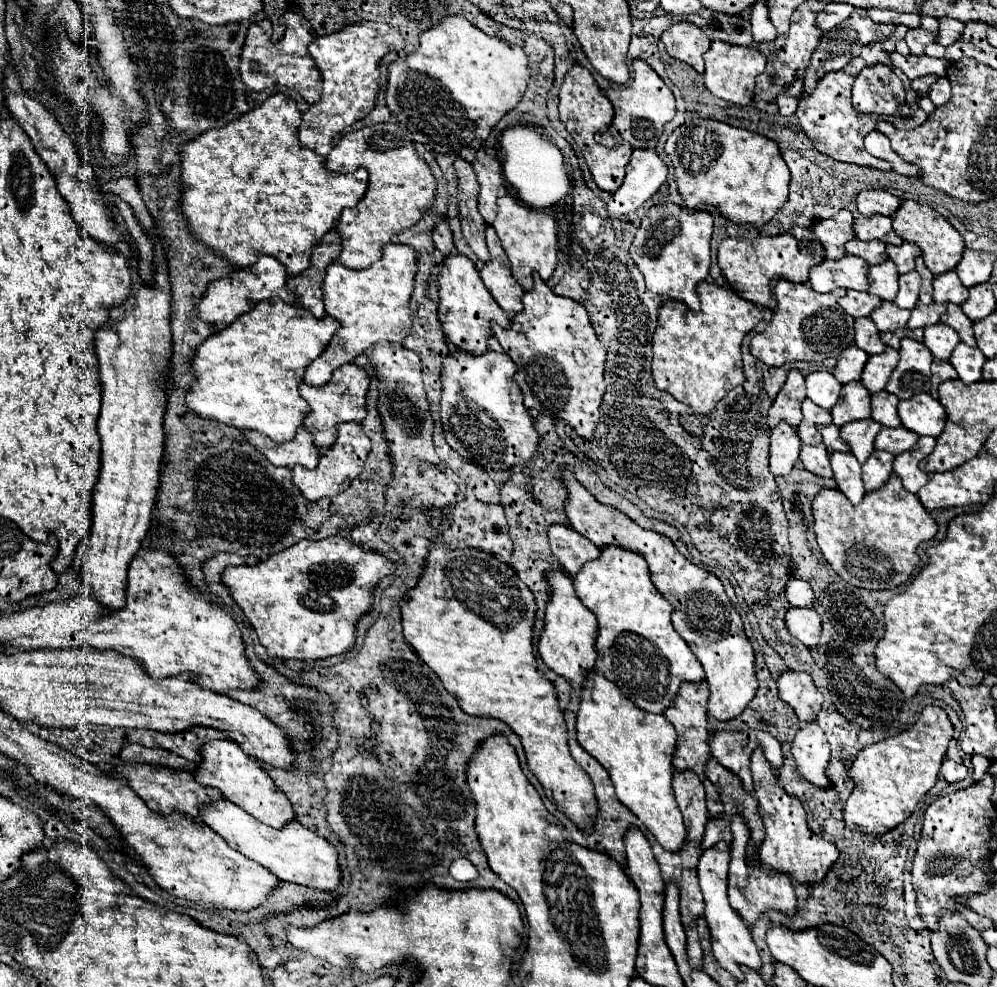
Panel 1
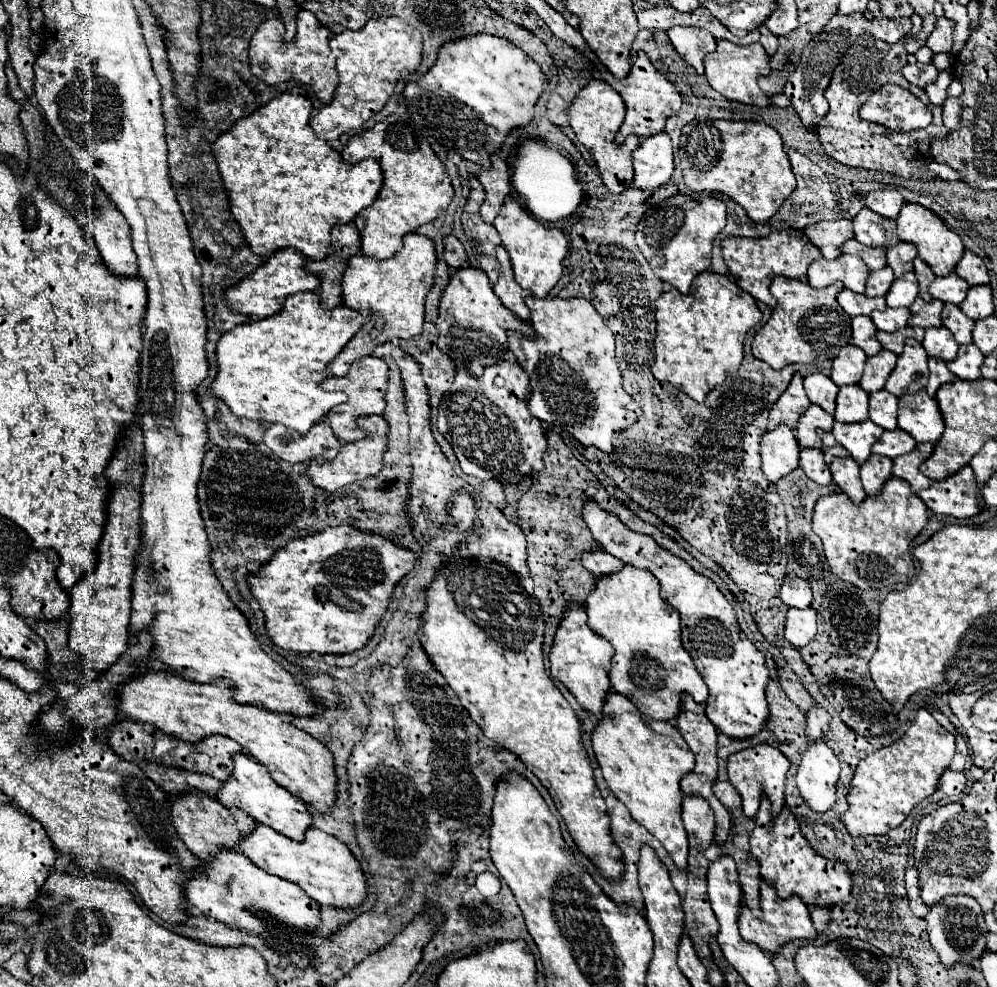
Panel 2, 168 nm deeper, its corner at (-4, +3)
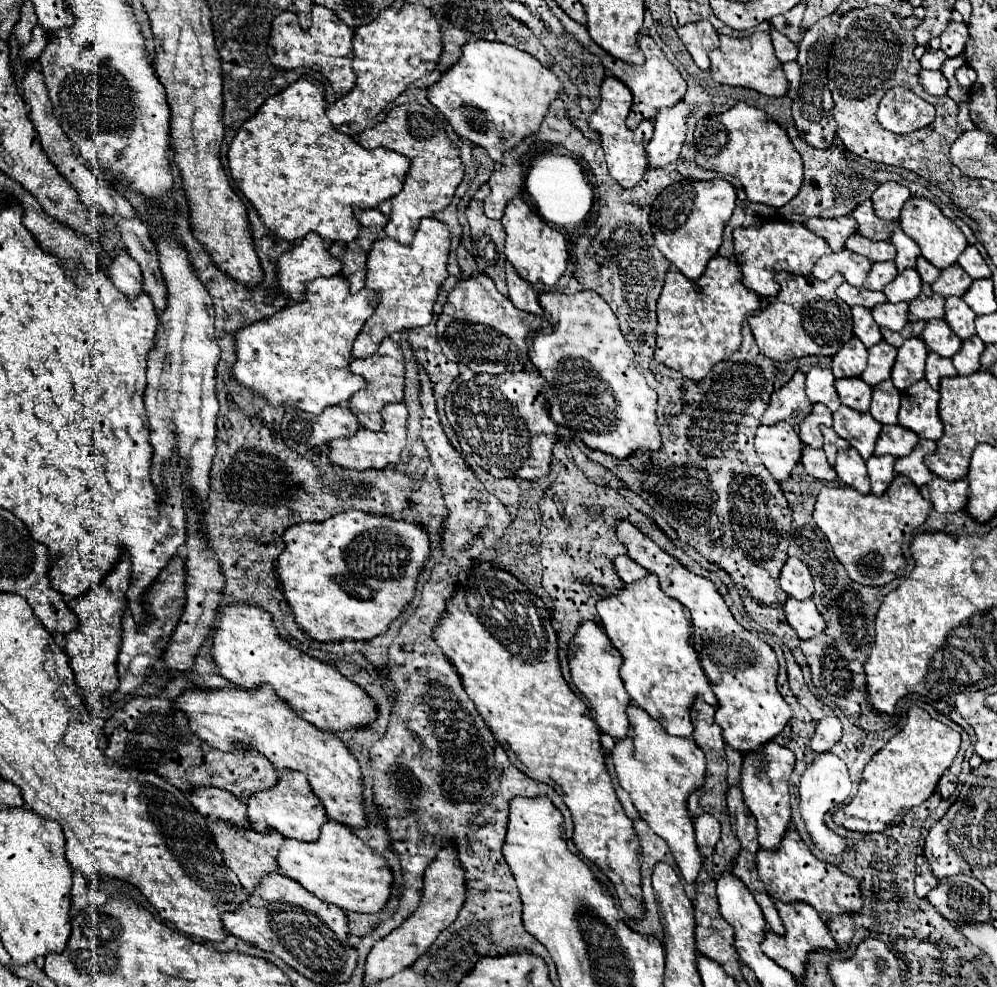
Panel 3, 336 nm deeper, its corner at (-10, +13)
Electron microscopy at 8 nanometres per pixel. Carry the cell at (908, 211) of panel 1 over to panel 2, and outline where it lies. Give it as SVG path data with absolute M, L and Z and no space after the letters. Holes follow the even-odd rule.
M904 204L896 222L898 222L898 238L902 242L914 244L918 248L918 256L932 268L936 276L948 276L950 272L954 272L954 266L960 262L964 254L964 244L960 236L952 228L948 228L934 212L930 212L920 204Z

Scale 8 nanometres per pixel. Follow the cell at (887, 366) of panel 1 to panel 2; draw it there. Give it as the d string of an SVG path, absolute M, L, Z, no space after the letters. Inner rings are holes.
M880 350L876 356L868 358L866 360L866 368L864 368L864 374L860 378L860 388L866 390L868 394L872 392L878 392L884 388L890 372L894 370L896 366L896 354L894 352L888 352L888 350Z

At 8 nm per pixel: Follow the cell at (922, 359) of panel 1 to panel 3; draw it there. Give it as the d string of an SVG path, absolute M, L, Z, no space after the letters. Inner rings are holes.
M918 336L908 338L898 348L896 364L892 368L892 382L900 392L924 378L926 358L928 358L928 348L926 348L924 340Z

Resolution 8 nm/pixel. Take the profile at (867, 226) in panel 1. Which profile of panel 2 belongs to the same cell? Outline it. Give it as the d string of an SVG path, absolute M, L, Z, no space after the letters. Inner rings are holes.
M864 208L854 218L854 234L860 244L866 246L890 246L892 238L896 236L896 220L888 220L872 210Z

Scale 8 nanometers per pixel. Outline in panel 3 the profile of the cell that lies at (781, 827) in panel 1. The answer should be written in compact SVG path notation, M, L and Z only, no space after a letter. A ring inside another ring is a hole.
M790 826L776 850L760 850L756 858L758 874L766 886L766 892L770 896L776 896L782 902L808 902L812 908L818 910L818 914L828 920L842 912L858 912L862 906L858 880L852 876L846 876L836 864L828 864L824 860L818 860L798 830Z

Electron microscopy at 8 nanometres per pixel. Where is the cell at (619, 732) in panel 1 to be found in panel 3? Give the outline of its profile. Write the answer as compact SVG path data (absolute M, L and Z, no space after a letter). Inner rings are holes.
M634 704L628 706L626 714L632 724L632 736L618 740L610 752L618 782L630 794L632 804L636 806L642 820L648 822L648 826L668 842L684 880L696 882L702 856L696 848L694 824L686 804L690 790L702 786L704 782L704 752L692 738L670 736L666 730L662 730L662 724L658 724L650 714L646 714L646 710Z

